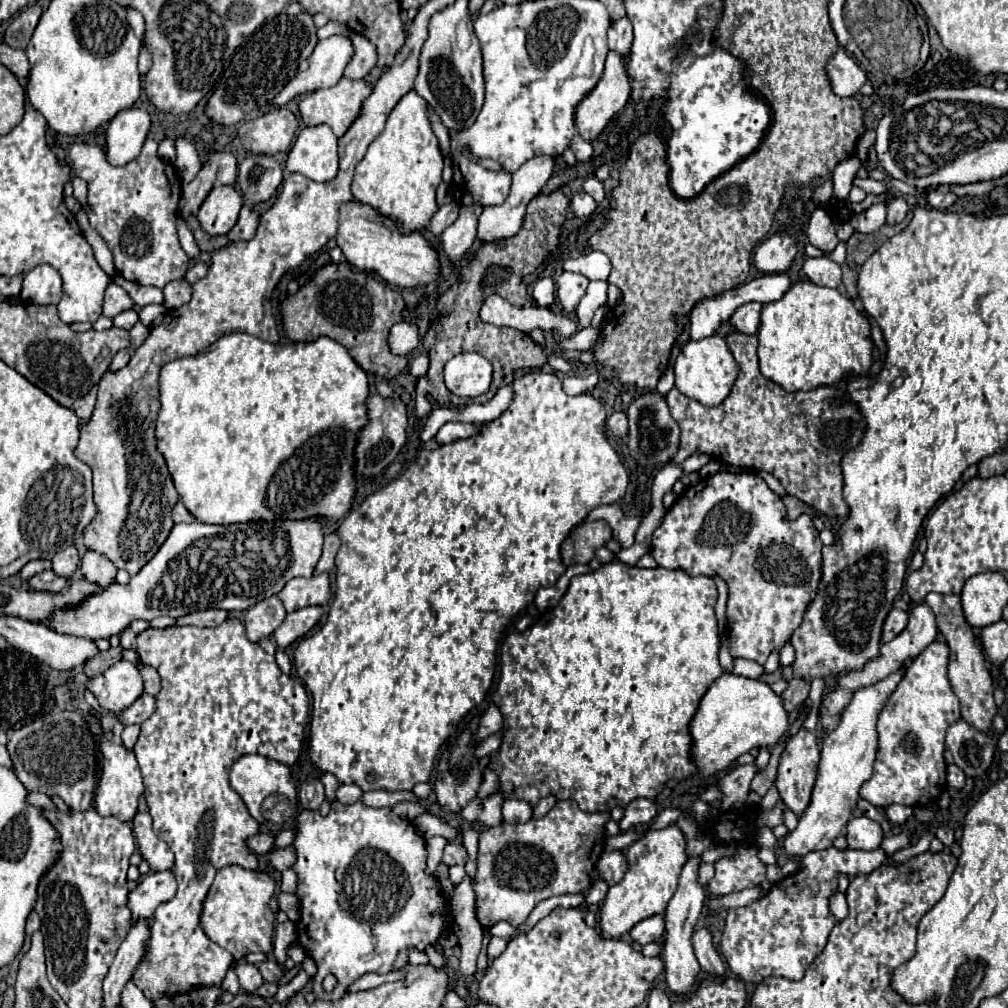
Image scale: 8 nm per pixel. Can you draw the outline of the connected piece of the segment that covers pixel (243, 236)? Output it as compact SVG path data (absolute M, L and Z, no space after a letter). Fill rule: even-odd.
M242 206L240 210L240 218L236 222L236 226L226 234L230 242L240 242L240 240L250 240L258 228L258 214L252 206Z

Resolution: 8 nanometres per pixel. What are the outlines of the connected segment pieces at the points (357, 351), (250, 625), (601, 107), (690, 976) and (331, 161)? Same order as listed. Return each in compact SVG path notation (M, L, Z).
M348 262L326 264L296 294L280 296L280 312L284 334L294 342L310 342L318 336L330 336L348 348L354 360L378 378L398 376L406 368L406 358L396 356L388 348L390 328L402 320L402 294L384 280L368 272L352 268Z
M270 596L270 598L264 598L262 602L254 604L244 616L248 640L260 642L260 640L272 636L272 632L284 622L284 618L286 618L286 610L284 610L282 602L278 600L278 596Z
M608 52L606 68L604 68L600 82L576 106L576 130L578 130L578 134L586 140L594 140L604 130L604 126L610 122L610 118L624 110L628 98L630 98L630 80L628 80L628 74L626 74L626 66L616 52Z
M694 856L694 858L686 860L682 874L680 874L678 890L674 892L674 896L668 904L668 910L666 910L666 944L664 944L664 952L662 952L662 958L666 964L664 974L666 974L668 990L678 996L690 994L690 990L696 982L696 976L700 972L700 964L692 950L692 932L694 932L696 920L700 916L700 910L702 910L704 898L706 898L706 888L702 884L698 884L698 866L700 864L702 864L702 856Z
M326 124L306 126L286 158L288 172L300 172L312 180L332 180L338 172L338 138Z

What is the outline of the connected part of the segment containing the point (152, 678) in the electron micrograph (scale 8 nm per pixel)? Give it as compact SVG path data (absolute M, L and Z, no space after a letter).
M142 666L140 674L144 678L144 692L156 696L160 692L160 676L152 666Z

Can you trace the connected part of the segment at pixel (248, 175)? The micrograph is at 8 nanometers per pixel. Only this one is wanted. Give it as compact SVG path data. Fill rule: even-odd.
M248 156L240 162L242 198L252 206L270 200L282 182L282 166L272 156Z

